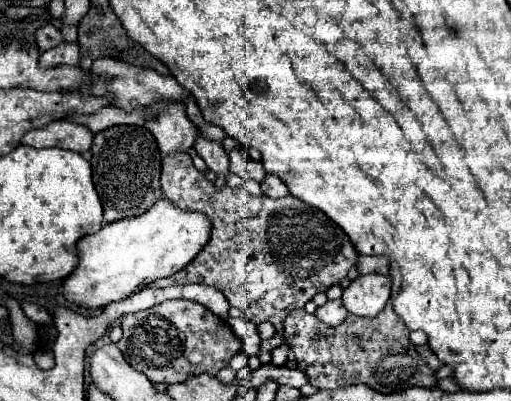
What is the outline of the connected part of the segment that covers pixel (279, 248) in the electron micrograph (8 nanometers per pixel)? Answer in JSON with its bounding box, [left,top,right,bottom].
[149,153,357,351]

